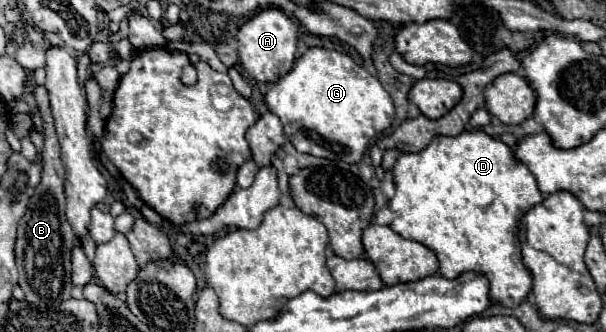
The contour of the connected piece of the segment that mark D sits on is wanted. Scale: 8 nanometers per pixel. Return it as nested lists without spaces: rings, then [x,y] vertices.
[[[464,130],[458,136],[440,134],[432,138],[426,150],[416,154],[404,152],[392,168],[392,180],[396,186],[396,194],[388,204],[394,212],[392,230],[432,248],[440,260],[440,274],[444,278],[456,278],[468,270],[484,272],[490,280],[490,298],[510,308],[528,296],[532,290],[532,274],[522,262],[518,230],[522,214],[534,204],[540,204],[544,196],[536,186],[536,178],[514,156],[512,148],[482,130]]]

